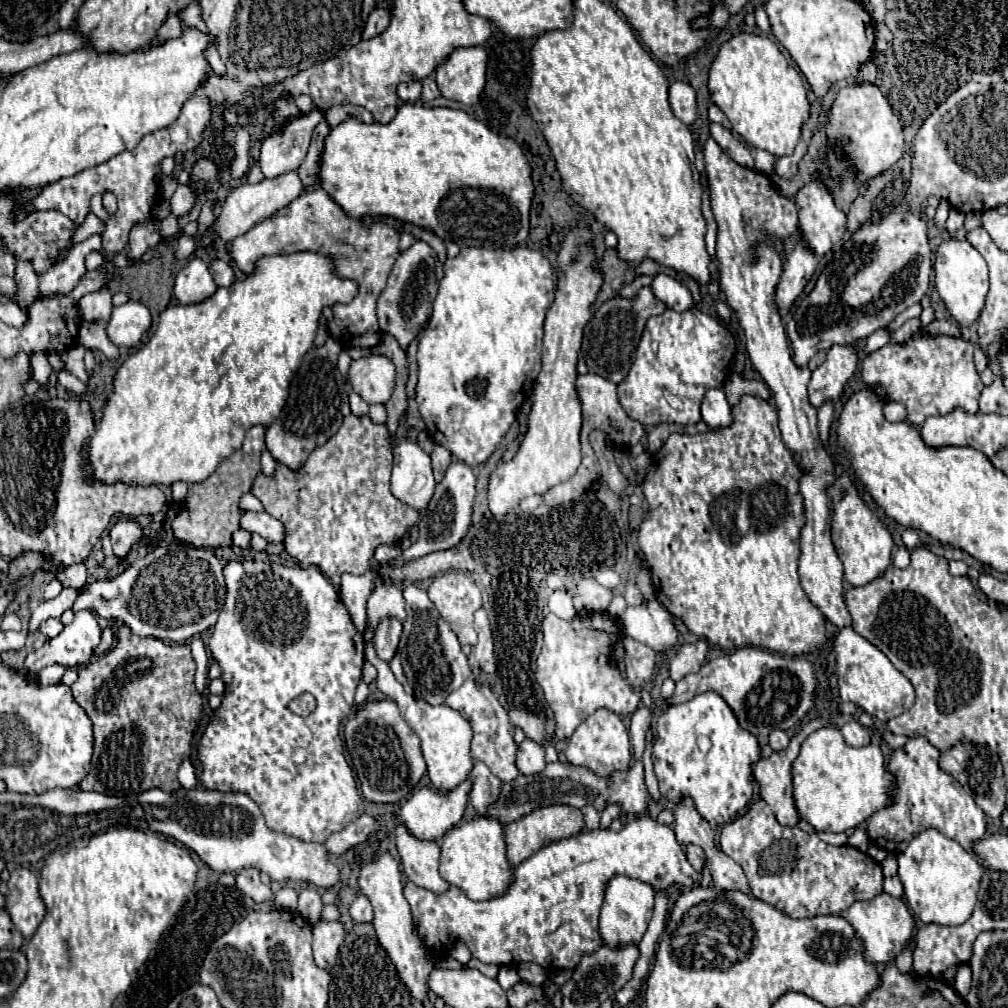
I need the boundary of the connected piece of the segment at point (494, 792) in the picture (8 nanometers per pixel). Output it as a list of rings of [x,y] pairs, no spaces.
[[[475,763],[473,771],[473,789],[471,789],[471,805],[477,809],[479,815],[487,815],[489,807],[499,799],[501,793],[501,779],[491,773],[491,769],[485,763]]]

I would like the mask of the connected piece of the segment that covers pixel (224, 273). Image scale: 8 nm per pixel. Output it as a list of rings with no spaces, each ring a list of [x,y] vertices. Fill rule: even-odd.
[[[221,259],[211,261],[209,269],[211,269],[211,275],[213,275],[217,287],[229,287],[229,285],[235,281],[235,273],[233,273],[233,269],[231,269],[227,263],[223,263]]]

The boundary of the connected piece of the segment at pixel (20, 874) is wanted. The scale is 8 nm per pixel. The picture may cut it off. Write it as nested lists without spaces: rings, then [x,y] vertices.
[[[17,867],[11,873],[7,887],[9,895],[5,911],[9,913],[21,935],[25,939],[31,939],[31,935],[37,931],[39,923],[45,917],[45,905],[39,897],[39,881],[29,869]]]

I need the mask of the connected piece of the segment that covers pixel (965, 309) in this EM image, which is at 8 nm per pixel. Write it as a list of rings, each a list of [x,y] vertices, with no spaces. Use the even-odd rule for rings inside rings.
[[[947,239],[939,245],[935,255],[935,287],[939,291],[941,301],[945,303],[949,315],[961,329],[969,329],[977,319],[985,303],[985,295],[989,291],[989,271],[987,261],[979,255],[979,251],[967,241]]]

